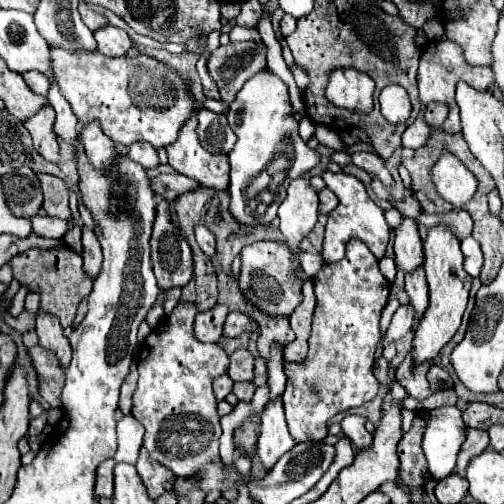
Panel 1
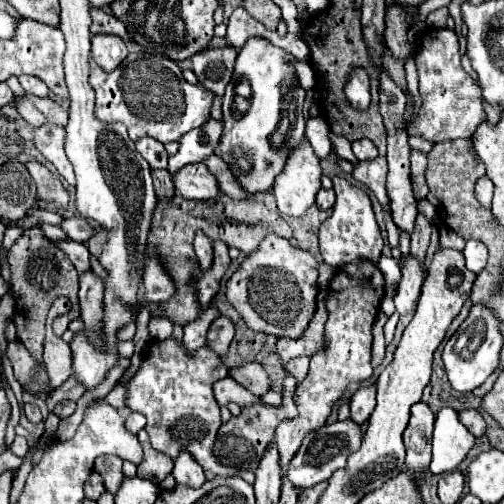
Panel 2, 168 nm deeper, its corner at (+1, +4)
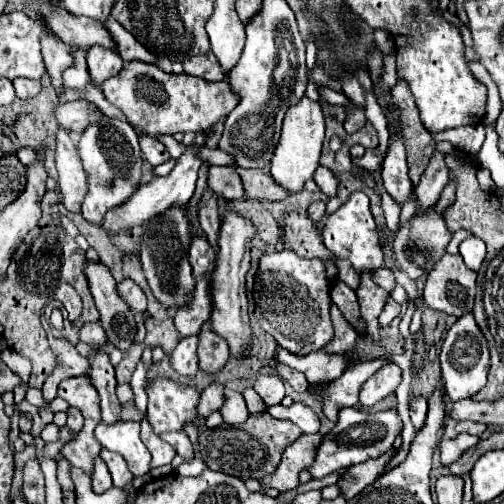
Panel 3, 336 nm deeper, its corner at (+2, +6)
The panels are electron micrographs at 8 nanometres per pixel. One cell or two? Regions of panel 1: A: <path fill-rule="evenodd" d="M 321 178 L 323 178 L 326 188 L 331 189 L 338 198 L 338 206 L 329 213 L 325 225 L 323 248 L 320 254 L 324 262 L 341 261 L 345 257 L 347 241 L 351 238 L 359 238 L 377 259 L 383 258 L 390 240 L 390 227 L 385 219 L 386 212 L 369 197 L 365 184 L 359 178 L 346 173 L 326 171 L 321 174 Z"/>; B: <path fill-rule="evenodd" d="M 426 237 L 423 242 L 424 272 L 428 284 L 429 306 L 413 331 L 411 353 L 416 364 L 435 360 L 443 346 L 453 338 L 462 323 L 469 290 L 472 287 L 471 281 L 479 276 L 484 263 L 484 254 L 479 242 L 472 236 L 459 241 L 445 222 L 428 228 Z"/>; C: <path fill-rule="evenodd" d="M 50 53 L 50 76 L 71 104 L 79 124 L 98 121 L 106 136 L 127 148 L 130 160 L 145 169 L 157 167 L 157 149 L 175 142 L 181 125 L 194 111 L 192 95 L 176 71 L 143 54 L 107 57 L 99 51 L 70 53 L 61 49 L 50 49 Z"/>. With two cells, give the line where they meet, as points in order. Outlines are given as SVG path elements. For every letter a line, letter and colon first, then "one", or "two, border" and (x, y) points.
A: one
B: two, border (461, 241), (459, 247), (463, 255), (463, 266), (473, 277)
C: two, border (127, 148), (134, 141), (142, 140), (150, 143), (156, 149)

